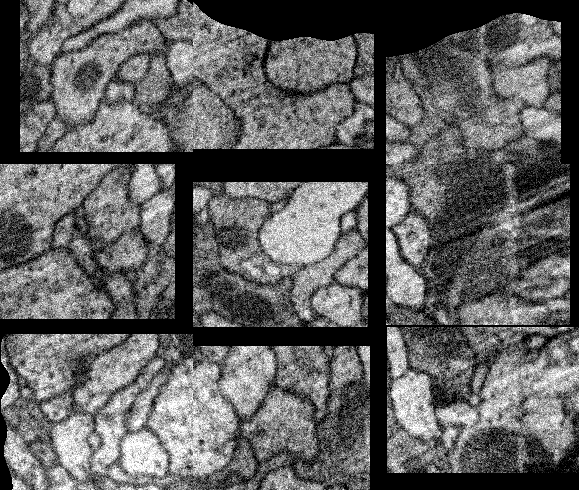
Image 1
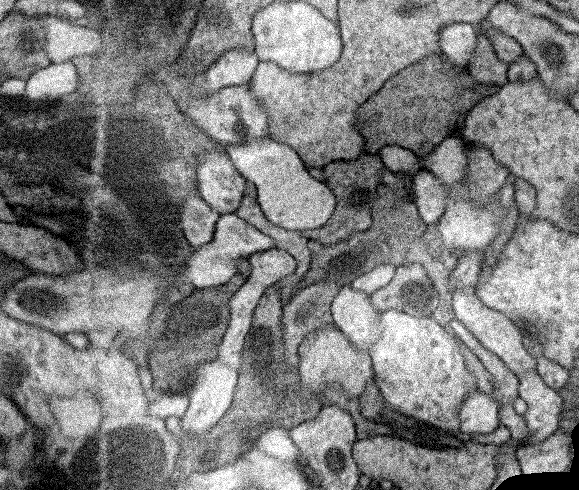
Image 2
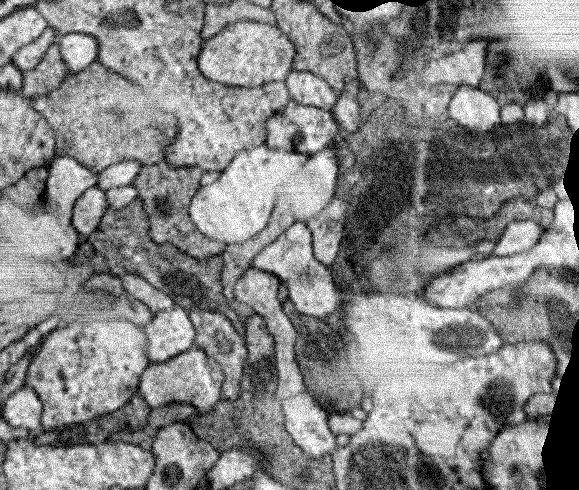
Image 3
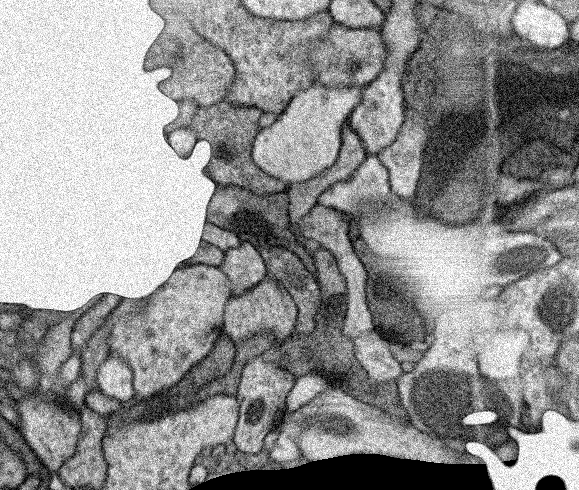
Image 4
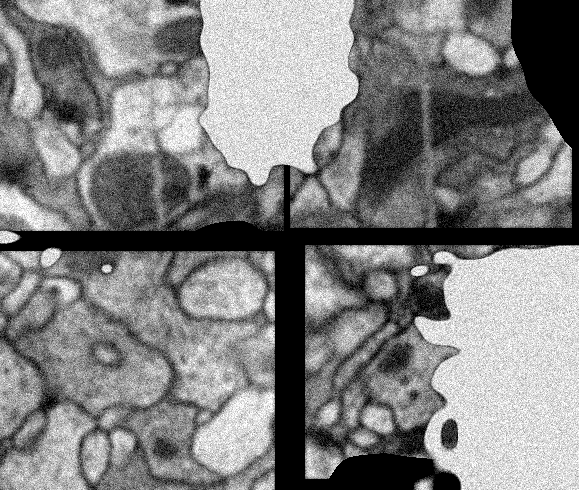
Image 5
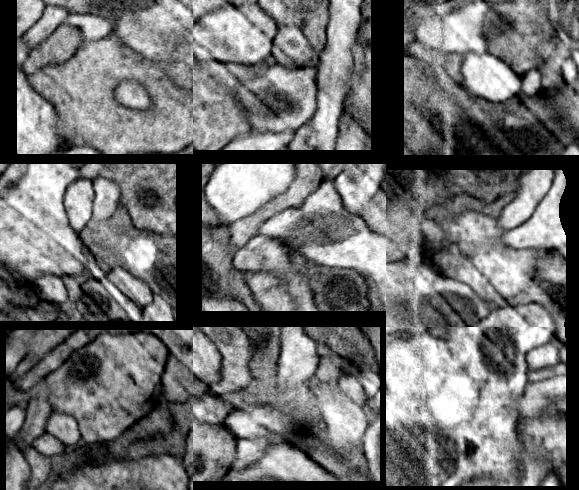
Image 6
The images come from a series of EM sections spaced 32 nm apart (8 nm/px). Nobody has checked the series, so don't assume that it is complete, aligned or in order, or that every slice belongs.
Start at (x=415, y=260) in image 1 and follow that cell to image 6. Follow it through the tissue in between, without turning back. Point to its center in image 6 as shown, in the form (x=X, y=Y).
(x=361, y=182)

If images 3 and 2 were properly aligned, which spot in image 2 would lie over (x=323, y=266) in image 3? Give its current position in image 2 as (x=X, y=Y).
(x=200, y=245)

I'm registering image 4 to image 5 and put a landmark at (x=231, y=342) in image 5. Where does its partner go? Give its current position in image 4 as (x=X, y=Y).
(x=294, y=42)

